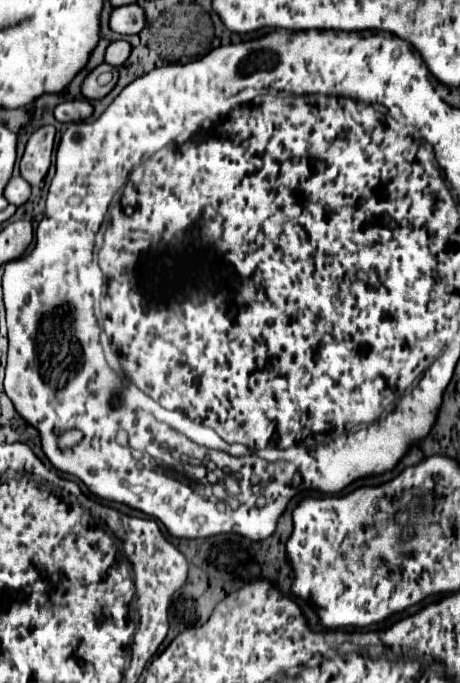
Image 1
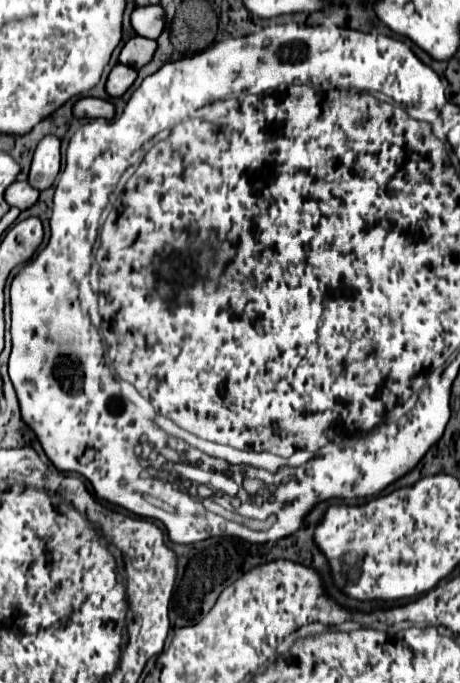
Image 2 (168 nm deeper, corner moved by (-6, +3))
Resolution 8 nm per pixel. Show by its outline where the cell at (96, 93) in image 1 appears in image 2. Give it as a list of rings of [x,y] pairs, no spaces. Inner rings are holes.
[[[115,64],[113,70],[109,72],[107,76],[107,82],[105,82],[105,90],[109,96],[123,96],[125,90],[135,82],[137,78],[137,72],[125,64]]]

